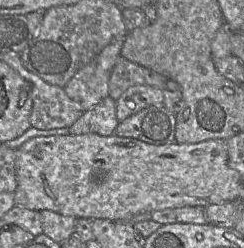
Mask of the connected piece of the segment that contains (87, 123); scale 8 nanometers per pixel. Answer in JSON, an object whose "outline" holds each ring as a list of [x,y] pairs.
{"outline":[[[107,96],[94,107],[85,110],[70,127],[72,135],[96,133],[101,136],[115,135],[118,125],[116,101]]]}

